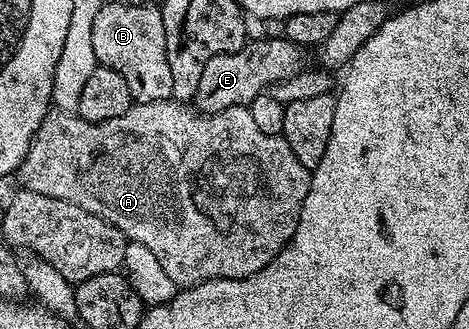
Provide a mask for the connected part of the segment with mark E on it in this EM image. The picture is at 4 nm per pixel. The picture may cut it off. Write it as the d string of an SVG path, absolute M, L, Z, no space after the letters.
M267 35L258 41L246 40L239 51L207 59L207 67L203 67L203 76L199 78L199 91L195 91L193 96L197 112L218 113L230 109L232 105L248 107L257 96L268 91L275 83L291 79L291 75L306 68L305 53L302 46L291 43L283 35Z

